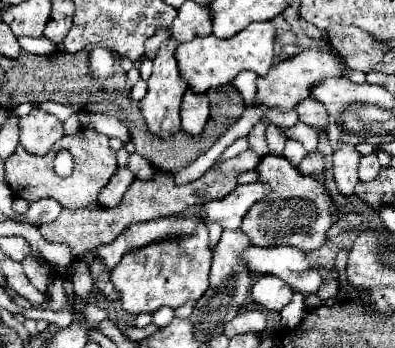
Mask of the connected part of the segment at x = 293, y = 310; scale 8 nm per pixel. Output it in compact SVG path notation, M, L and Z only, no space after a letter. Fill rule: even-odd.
M295 294L291 302L281 310L281 328L291 330L303 318L303 296Z

